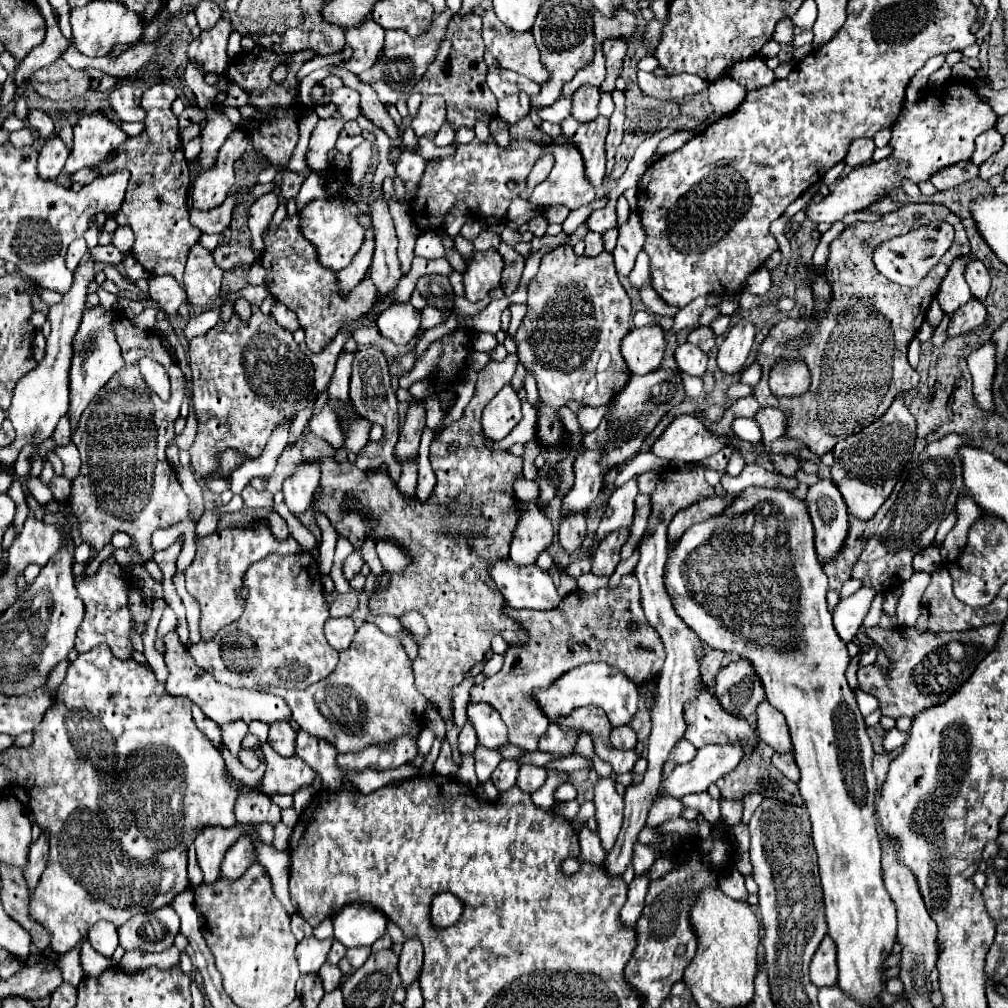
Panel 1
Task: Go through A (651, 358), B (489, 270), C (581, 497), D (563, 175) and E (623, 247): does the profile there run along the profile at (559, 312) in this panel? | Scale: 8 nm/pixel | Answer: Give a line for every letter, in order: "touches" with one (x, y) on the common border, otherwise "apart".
A: touches (623, 355)
B: apart
C: touches (621, 389)
D: apart
E: touches (614, 262)

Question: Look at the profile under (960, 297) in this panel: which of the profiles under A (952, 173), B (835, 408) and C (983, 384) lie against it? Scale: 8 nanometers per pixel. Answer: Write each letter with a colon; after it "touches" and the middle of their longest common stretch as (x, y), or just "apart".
A: apart
B: touches (945, 274)
C: apart

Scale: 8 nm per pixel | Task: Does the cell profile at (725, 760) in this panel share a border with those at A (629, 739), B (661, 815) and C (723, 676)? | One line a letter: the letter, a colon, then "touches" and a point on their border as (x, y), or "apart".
A: apart
B: touches (670, 796)
C: apart

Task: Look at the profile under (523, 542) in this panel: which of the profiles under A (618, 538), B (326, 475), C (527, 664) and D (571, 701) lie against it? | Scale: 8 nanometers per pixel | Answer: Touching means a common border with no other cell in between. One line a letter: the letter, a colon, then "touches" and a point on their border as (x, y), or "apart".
A: apart
B: touches (514, 530)
C: apart
D: apart

